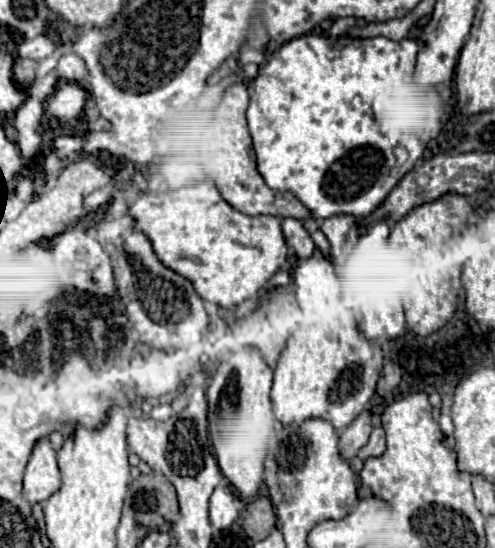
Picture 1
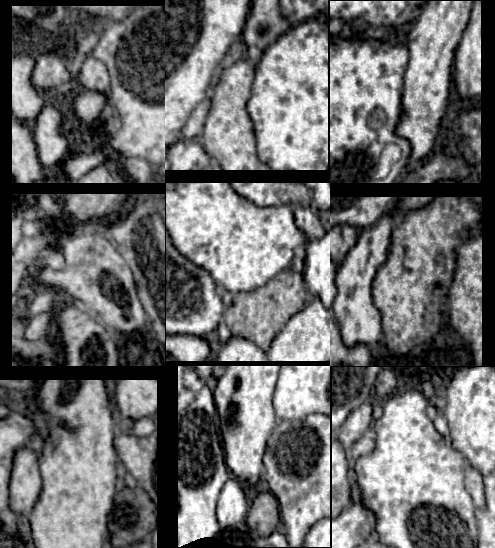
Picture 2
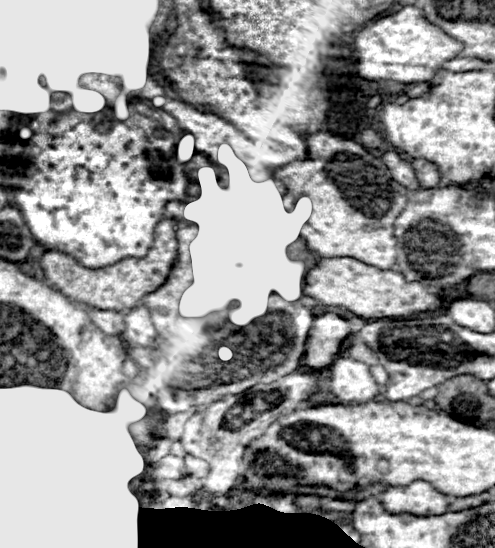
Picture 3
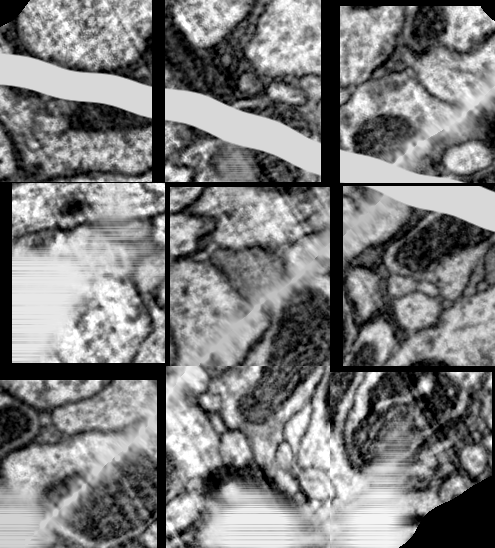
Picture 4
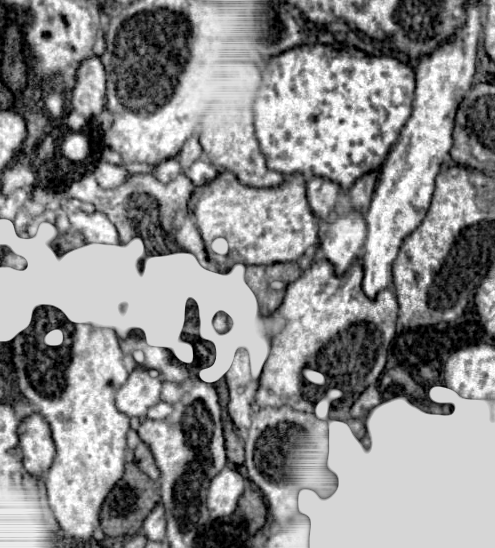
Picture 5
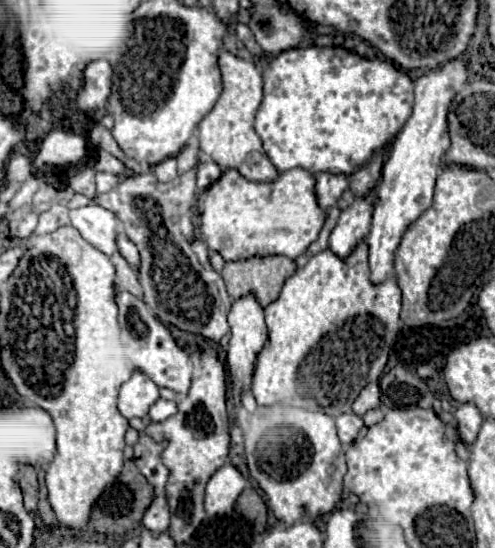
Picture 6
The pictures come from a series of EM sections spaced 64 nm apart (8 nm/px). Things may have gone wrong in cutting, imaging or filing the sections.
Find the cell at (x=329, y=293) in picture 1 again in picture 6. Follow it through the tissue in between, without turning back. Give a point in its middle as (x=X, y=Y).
(x=352, y=227)

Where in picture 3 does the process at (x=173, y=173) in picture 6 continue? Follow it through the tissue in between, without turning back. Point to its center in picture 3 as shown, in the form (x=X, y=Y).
(x=141, y=354)

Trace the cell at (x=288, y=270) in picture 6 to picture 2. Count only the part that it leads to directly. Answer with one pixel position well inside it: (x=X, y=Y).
(x=262, y=314)

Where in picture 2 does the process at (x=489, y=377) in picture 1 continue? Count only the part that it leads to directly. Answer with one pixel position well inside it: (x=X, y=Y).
(x=483, y=416)

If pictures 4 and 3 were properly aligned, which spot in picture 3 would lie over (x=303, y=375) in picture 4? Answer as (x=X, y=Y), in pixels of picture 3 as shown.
(x=233, y=375)

